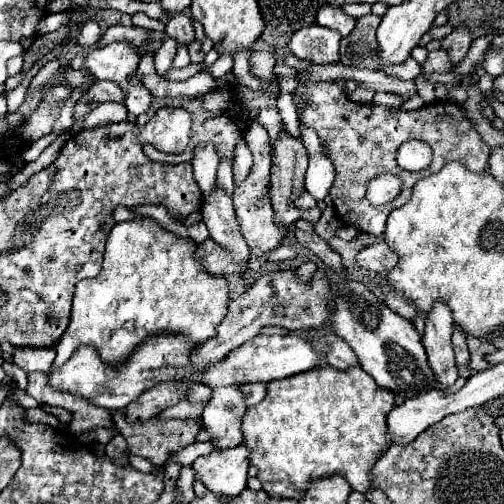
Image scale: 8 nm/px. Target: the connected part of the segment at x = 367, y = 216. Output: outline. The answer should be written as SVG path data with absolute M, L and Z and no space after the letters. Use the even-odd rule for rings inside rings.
M323 80L299 82L299 86L293 90L293 98L295 100L307 98L307 104L299 108L299 120L303 126L313 128L317 132L321 144L327 148L329 158L335 166L335 182L329 192L331 198L335 200L335 212L343 224L353 226L359 232L383 234L389 212L403 206L409 200L415 182L435 174L447 162L461 160L473 172L481 172L487 166L491 152L489 144L485 144L483 138L473 130L471 122L465 116L463 106L457 106L453 102L435 100L413 112L397 112L395 108L357 104L347 98L339 82L323 82ZM407 140L421 140L433 148L433 160L425 170L407 172L399 168L395 154L399 146ZM377 174L395 174L403 184L399 196L383 206L373 206L365 198L367 184Z

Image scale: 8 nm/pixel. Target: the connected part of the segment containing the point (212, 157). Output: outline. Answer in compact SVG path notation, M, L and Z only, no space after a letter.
M213 144L197 146L191 164L193 164L193 174L201 188L203 198L209 198L215 188L215 174L217 174L217 166L219 166L219 156L217 156Z

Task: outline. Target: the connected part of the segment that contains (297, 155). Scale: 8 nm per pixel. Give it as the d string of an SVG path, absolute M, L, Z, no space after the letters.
M283 132L281 140L277 142L275 146L275 162L273 162L273 168L271 168L271 204L273 204L273 210L275 210L275 222L279 226L291 226L295 220L303 218L303 216L315 216L315 222L319 220L321 216L321 210L319 208L313 208L313 210L307 210L307 212L301 212L293 206L293 198L295 194L303 192L303 178L305 178L305 170L307 170L307 150L305 146L291 138L287 132Z

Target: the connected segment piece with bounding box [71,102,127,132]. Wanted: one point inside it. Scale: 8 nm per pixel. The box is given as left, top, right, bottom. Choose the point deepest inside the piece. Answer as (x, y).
(106, 112)

